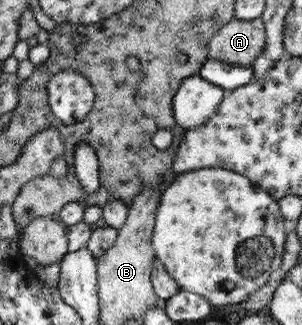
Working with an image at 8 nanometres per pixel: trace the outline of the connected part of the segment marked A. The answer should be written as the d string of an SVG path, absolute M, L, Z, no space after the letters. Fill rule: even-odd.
M262 18L250 21L233 19L211 39L210 57L226 63L253 67L267 45Z

